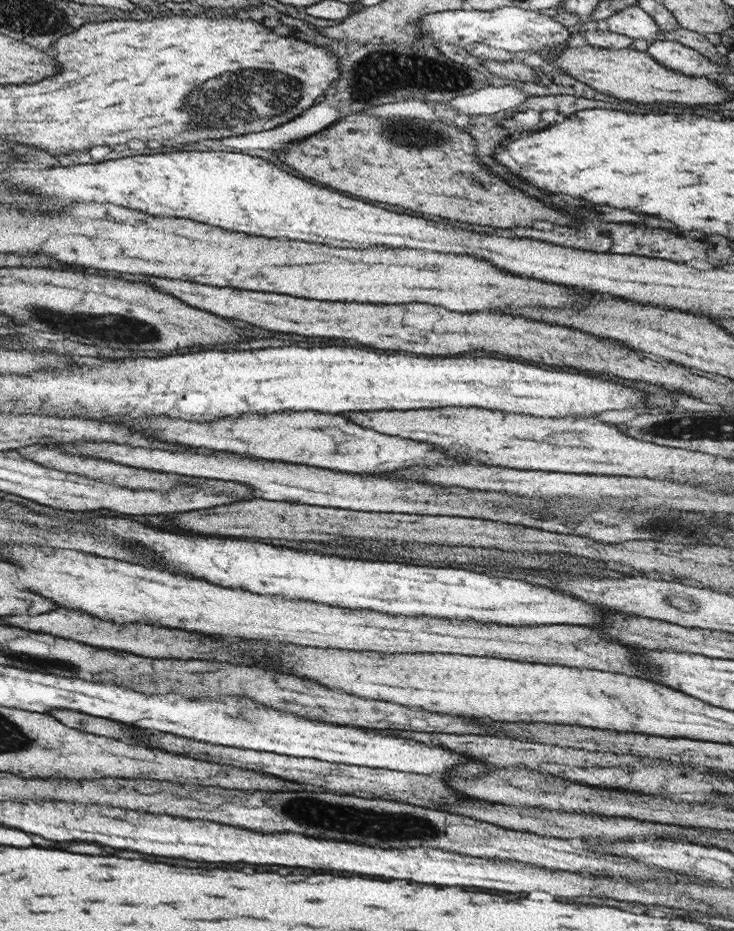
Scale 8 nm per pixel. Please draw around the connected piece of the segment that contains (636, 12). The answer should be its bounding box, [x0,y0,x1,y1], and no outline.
[606,5,661,44]

